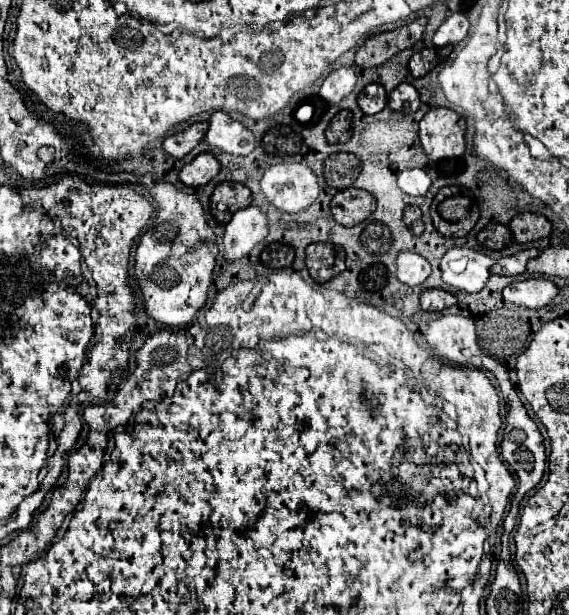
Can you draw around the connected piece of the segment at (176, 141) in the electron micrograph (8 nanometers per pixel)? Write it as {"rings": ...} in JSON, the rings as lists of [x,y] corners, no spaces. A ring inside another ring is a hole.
{"rings":[[[204,121],[204,123],[194,123],[184,133],[166,137],[164,139],[164,151],[176,159],[182,159],[186,153],[190,153],[204,139],[206,129],[208,129],[208,123]]]}

